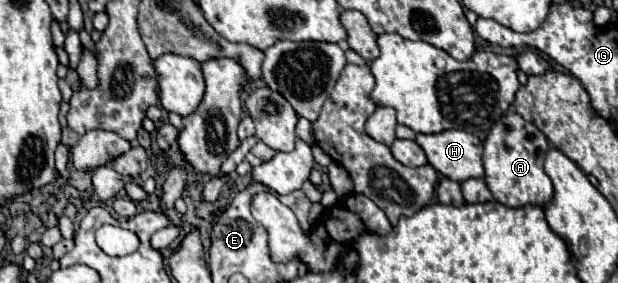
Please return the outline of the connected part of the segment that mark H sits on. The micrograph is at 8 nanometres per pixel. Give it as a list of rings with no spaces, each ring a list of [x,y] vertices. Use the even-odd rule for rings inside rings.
[[[443,130],[441,134],[417,134],[415,140],[427,154],[429,164],[443,174],[449,180],[455,182],[465,182],[469,178],[483,178],[483,162],[481,162],[481,154],[483,154],[483,142],[479,140],[479,136],[465,132],[465,130]]]

